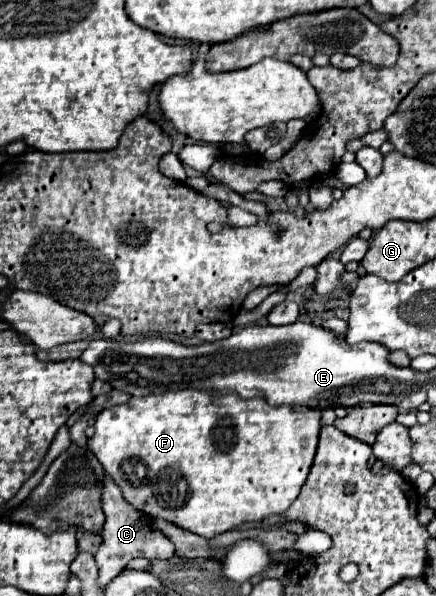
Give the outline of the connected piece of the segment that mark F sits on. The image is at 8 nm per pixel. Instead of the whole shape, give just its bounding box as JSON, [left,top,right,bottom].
[88,390,320,538]

